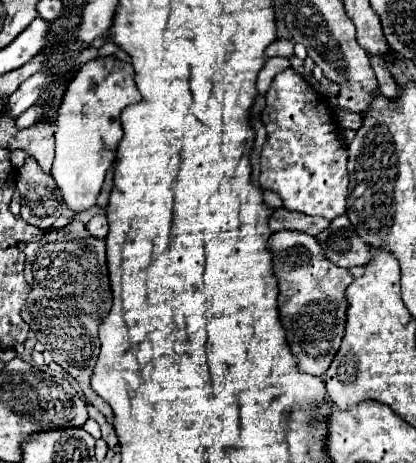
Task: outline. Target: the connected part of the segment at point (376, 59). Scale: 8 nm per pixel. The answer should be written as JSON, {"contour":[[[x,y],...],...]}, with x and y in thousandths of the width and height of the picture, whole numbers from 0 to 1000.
{"contour":[[[904,117],[904,121],[889,121],[889,138],[894,138],[899,156],[904,156],[913,199],[918,199],[923,207],[952,207],[952,203],[957,203],[957,199],[952,199],[952,177],[947,177],[942,160],[933,156],[933,147],[928,147],[928,138],[923,138],[923,125],[909,121],[909,117]]]}

